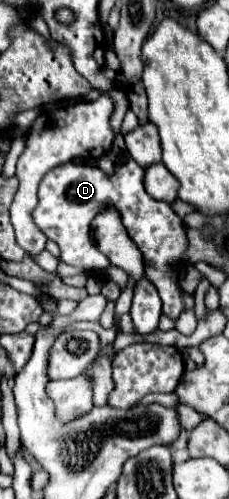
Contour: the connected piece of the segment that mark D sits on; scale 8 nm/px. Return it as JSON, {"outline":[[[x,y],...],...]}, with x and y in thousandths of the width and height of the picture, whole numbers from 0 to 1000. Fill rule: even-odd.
{"outline":[[[555,315],[546,327],[511,331],[502,347],[467,355],[432,335],[284,327],[214,343],[170,371],[170,407],[144,423],[153,451],[258,491],[266,523],[328,535],[371,535],[380,543],[432,551],[476,535],[476,519],[415,495],[397,479],[397,443],[459,419],[459,411],[502,411],[546,439],[572,479],[598,487],[624,515],[659,527],[633,535],[642,559],[694,579],[712,599],[712,627],[773,639],[799,623],[799,599],[764,567],[764,535],[799,515],[817,495],[799,443],[755,427],[747,411],[721,403],[677,403],[624,379],[624,339]],[[424,535],[424,539],[415,539]]]}

